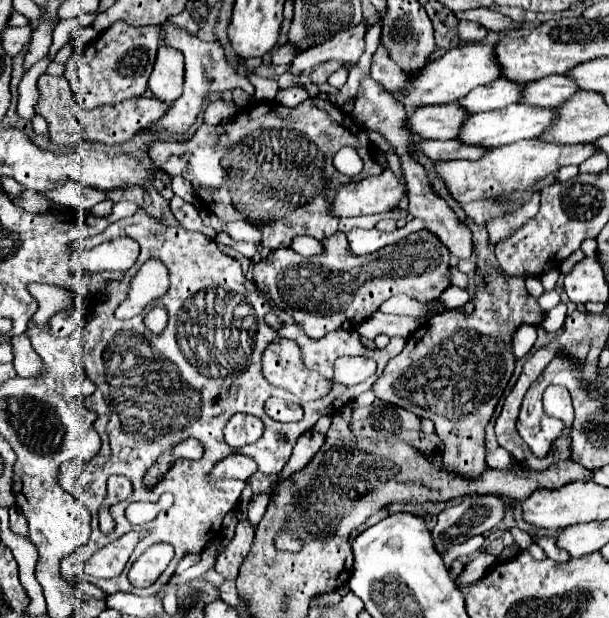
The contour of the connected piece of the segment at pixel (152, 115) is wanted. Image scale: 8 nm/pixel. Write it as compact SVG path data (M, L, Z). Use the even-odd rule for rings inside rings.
M42 74L38 78L38 92L40 96L34 110L48 122L50 142L56 146L76 146L78 142L100 142L106 146L116 146L134 138L134 134L138 134L148 124L160 120L170 108L170 104L158 100L156 96L140 96L134 100L124 100L122 104L106 104L106 108L82 110L70 92L68 80L64 76L50 74Z

